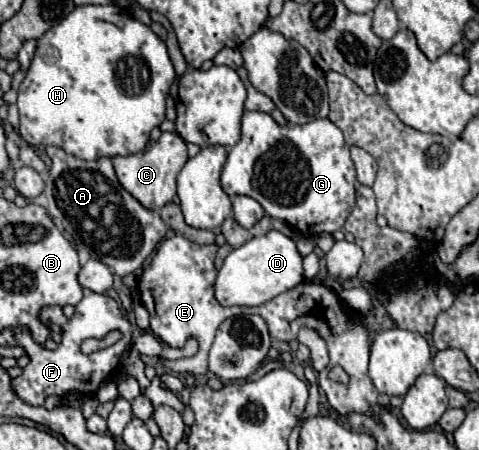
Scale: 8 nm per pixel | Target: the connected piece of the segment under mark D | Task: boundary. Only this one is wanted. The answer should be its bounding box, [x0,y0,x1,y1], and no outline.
[214,230,304,306]

